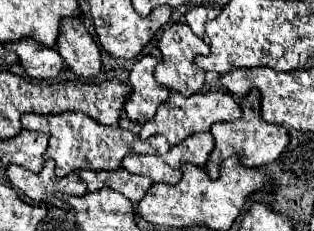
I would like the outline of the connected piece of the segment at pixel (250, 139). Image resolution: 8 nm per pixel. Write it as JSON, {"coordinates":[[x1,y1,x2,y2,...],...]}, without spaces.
{"coordinates":[[251,90,245,98,241,98,241,108,243,108,243,116,235,122,221,122,221,124,213,124,211,126,211,134,215,138,215,148,207,160,205,170,209,172,211,178,219,176,219,166,225,158,239,154,245,166,265,166,273,160,277,160,281,156,281,152,287,148,289,144,289,130,285,126,279,124,269,124,263,120,261,116,261,94,259,90]]}

